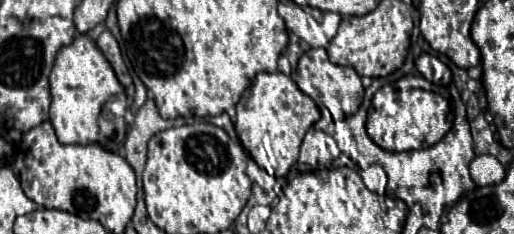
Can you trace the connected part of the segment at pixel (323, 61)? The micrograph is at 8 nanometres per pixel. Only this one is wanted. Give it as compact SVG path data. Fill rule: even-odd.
M326 49L306 51L300 57L295 72L295 75L291 74L291 78L294 82L296 81L300 91L306 93L308 97L312 97L318 105L322 103L324 107L328 107L334 121L350 117L358 111L358 107L362 103L362 97L364 97L364 87L362 87L362 81L358 77L358 73L352 67L342 67L342 65L330 63Z

